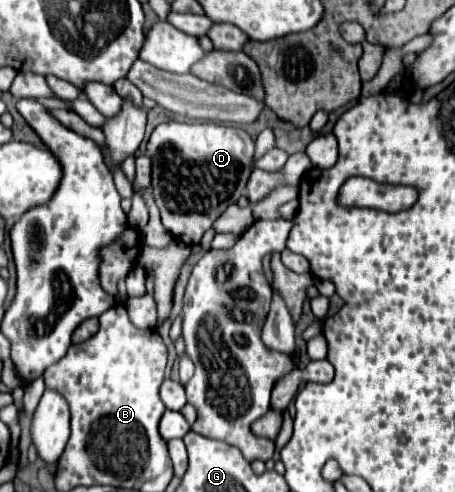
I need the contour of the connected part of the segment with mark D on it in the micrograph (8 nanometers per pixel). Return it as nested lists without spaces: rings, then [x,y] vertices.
[[[166,122],[166,124],[162,124],[162,126],[156,126],[154,132],[152,132],[152,136],[150,136],[150,140],[148,140],[146,152],[148,152],[150,160],[152,160],[152,194],[154,194],[154,200],[156,200],[158,208],[160,208],[160,216],[162,216],[164,228],[166,228],[168,232],[172,232],[172,236],[176,236],[176,238],[182,240],[184,244],[196,246],[196,244],[200,242],[202,234],[216,222],[216,218],[220,218],[222,212],[224,212],[230,204],[236,204],[238,198],[242,196],[244,184],[246,184],[248,178],[250,178],[250,166],[254,166],[254,150],[256,150],[256,146],[254,146],[254,140],[250,138],[250,134],[248,134],[246,130],[234,128],[234,126],[222,126],[222,124],[212,124],[212,122],[208,122],[208,124],[198,124],[198,122],[194,122],[194,124]]]

